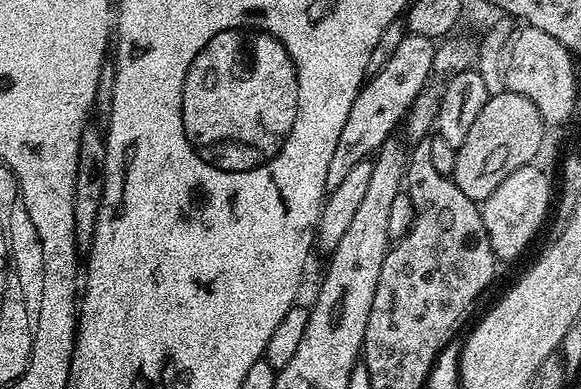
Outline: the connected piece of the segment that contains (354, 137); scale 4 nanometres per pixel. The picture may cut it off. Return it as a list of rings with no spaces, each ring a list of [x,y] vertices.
[[[406,34],[398,50],[382,70],[371,73],[370,79],[360,88],[354,98],[354,106],[350,106],[350,118],[346,118],[346,126],[342,126],[342,134],[338,134],[338,146],[334,146],[334,155],[330,157],[330,166],[326,169],[326,189],[330,190],[350,174],[358,162],[369,159],[376,149],[397,131],[404,120],[408,108],[418,98],[418,90],[422,90],[422,82],[426,82],[426,74],[430,74],[430,62],[434,62],[437,45],[430,38]]]

